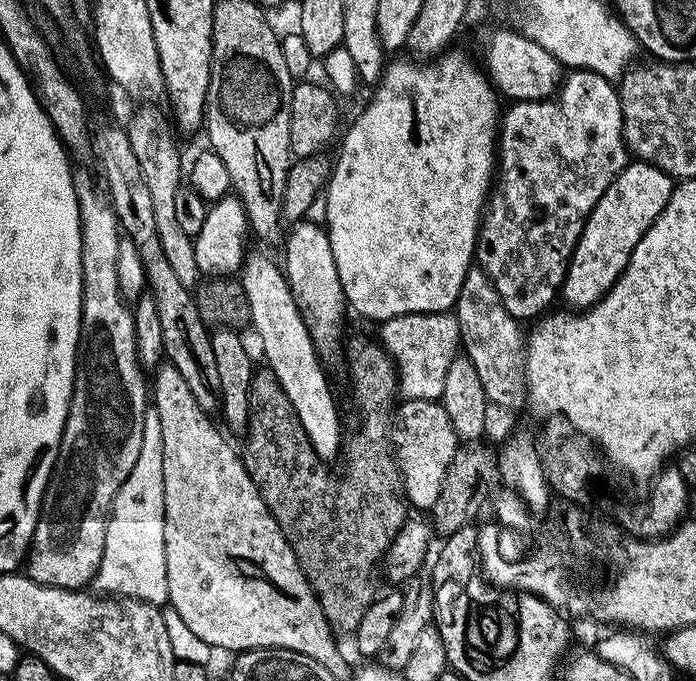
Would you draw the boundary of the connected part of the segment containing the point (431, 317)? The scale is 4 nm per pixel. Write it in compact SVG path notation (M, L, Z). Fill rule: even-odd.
M416 312L381 323L381 347L396 364L399 393L409 400L437 400L442 394L446 374L461 342L459 324L450 312Z

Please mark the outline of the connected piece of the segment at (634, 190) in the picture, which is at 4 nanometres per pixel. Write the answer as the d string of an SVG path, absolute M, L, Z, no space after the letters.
M644 160L629 162L620 171L618 178L614 178L614 182L610 182L606 194L602 194L602 198L598 198L598 206L594 206L594 210L588 216L586 226L578 238L578 246L568 263L568 272L564 275L562 300L568 303L565 305L569 309L593 308L616 285L618 278L626 270L626 266L634 254L634 246L638 246L642 234L646 234L646 230L650 230L650 226L658 218L658 214L662 214L666 202L670 202L673 187L673 177L658 170L658 166L648 164Z

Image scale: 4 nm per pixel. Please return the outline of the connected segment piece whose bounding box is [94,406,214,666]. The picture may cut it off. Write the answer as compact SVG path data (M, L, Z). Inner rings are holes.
M153 406L144 412L142 450L134 470L122 482L112 503L106 526L106 546L100 569L96 572L94 588L108 598L145 600L148 604L164 606L161 609L171 649L177 660L209 665L214 650L196 637L178 612L168 604L166 576L166 546L163 544L163 476L162 476L162 425L158 410ZM168 604L168 605L167 605Z

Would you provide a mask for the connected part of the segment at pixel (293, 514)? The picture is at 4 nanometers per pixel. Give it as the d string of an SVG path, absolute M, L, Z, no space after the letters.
M266 366L257 367L252 374L247 436L248 441L242 447L246 470L262 502L266 502L270 514L278 522L286 542L290 542L300 568L322 606L322 614L326 614L326 622L337 634L355 633L358 622L362 622L362 614L366 614L378 595L372 575L378 572L390 542L400 533L406 519L400 469L396 467L391 451L372 440L356 440L348 452L344 473L335 476L328 469L331 467L310 446L310 438L302 422L298 422L298 414L294 406L290 406L290 398L286 398L278 378Z

